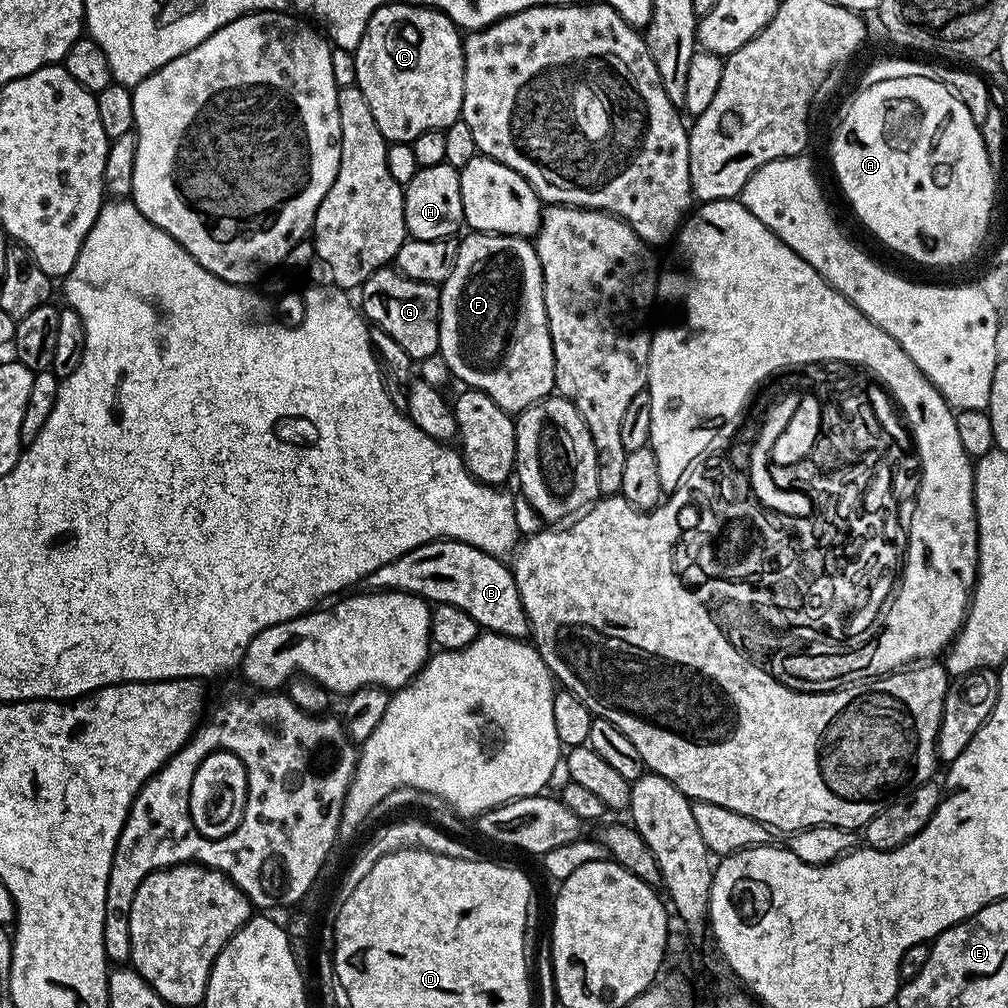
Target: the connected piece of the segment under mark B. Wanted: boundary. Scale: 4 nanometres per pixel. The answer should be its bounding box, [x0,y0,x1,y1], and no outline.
[362,538,529,638]

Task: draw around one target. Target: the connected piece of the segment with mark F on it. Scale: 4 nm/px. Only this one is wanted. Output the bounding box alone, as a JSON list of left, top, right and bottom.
[440,232,556,414]

